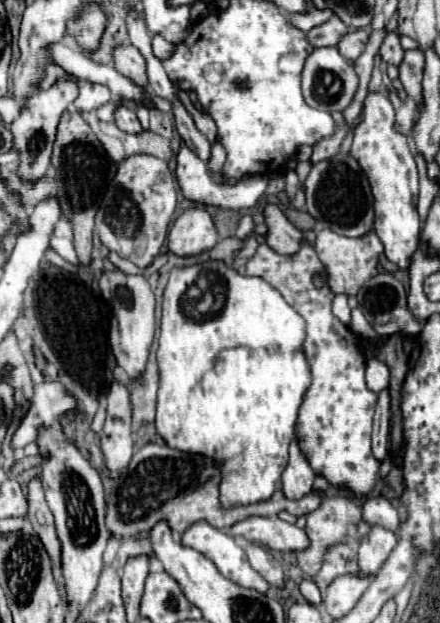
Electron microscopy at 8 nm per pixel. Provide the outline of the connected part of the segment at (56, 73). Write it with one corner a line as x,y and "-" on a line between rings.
52,63
50,67
46,67
46,77
44,77
44,81
40,83
40,87
44,87
44,89
48,89
48,87
52,87
56,81
60,81
60,79
68,79
68,81
78,81
78,77
74,77
72,73
68,73
66,69
62,69
60,65
56,65
56,63

